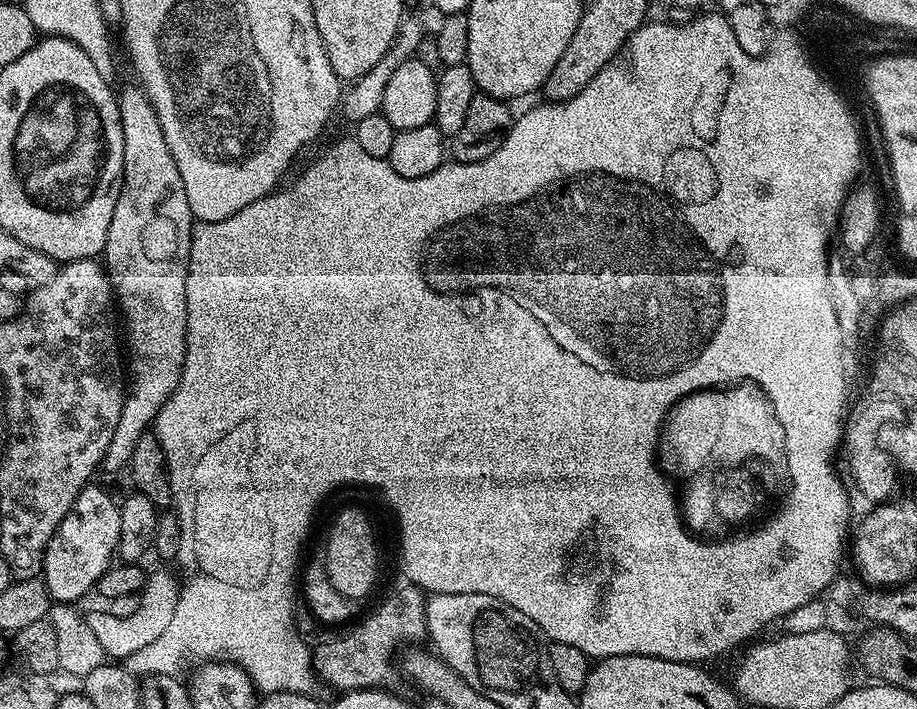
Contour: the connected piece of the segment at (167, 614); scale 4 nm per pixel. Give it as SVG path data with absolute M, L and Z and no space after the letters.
M149 571L144 587L139 593L138 610L134 610L134 614L130 614L129 617L88 620L91 630L94 630L94 635L98 638L99 645L102 646L105 657L126 658L130 654L138 654L142 646L150 646L150 642L162 638L163 632L169 628L170 622L174 619L174 610L178 607L180 597L177 577L173 573L172 576L168 572Z

